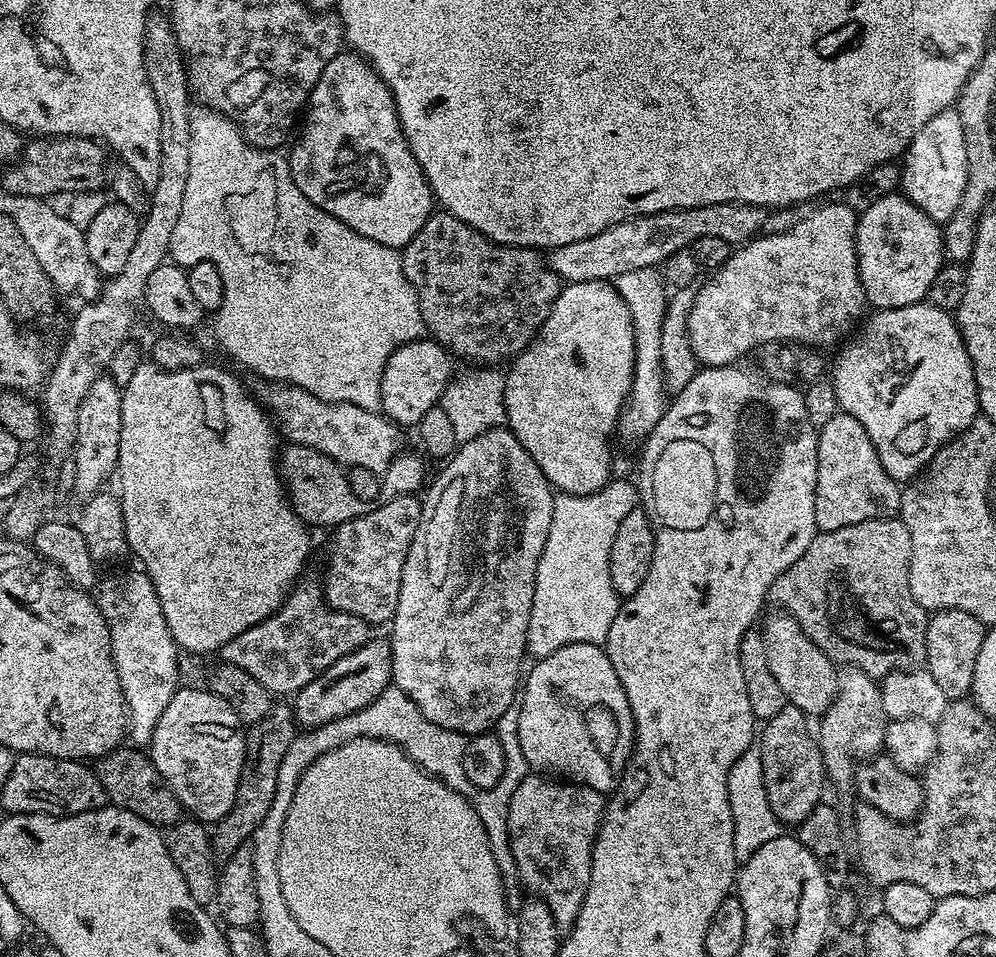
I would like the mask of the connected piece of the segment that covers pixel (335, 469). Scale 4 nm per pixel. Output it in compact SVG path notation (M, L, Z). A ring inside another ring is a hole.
M291 442L285 443L278 452L278 467L289 504L300 515L301 520L313 529L335 529L336 525L360 516L366 510L366 504L356 497L351 482L344 477L345 469L329 456L315 452L313 448Z

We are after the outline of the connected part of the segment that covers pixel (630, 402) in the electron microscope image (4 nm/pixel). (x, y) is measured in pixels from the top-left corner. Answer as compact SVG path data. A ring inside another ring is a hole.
M656 268L626 270L626 274L616 276L614 283L618 294L622 294L622 302L626 302L630 312L632 330L636 339L632 385L628 391L628 399L624 401L624 408L620 411L618 436L628 444L639 445L647 440L654 426L658 426L666 407L662 362L662 318L666 318L669 293L666 291L663 275Z

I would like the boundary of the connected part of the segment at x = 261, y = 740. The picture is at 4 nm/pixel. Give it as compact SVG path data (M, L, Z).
M274 706L266 714L266 718L247 729L244 765L238 782L238 794L234 798L234 807L221 820L216 821L211 833L212 851L217 857L227 858L234 854L234 850L238 850L240 844L251 841L258 822L266 818L266 810L270 810L274 802L274 786L278 786L278 766L282 766L282 758L286 758L286 750L290 750L297 735L298 725L291 707Z

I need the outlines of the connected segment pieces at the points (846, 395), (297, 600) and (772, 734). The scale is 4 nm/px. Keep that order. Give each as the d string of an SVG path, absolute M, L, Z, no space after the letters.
M921 302L901 308L882 308L871 314L872 317L869 315L863 321L864 329L862 324L843 345L844 352L837 354L833 364L831 361L830 379L840 408L858 418L866 434L870 434L870 442L874 442L874 450L878 450L886 474L897 482L908 482L923 472L924 465L939 448L976 421L980 399L974 366L953 313Z
M306 580L293 587L274 614L250 626L250 630L242 630L238 638L230 638L218 653L223 663L232 664L250 674L250 678L258 678L277 697L300 692L315 676L334 666L338 658L358 650L370 639L370 625L365 620L331 608L324 599L321 581Z
M789 704L774 718L763 721L758 732L758 747L762 754L762 774L766 782L766 798L770 798L770 810L780 819L781 825L798 826L822 802L820 796L826 785L824 759L817 733L810 725L809 717L802 710Z

